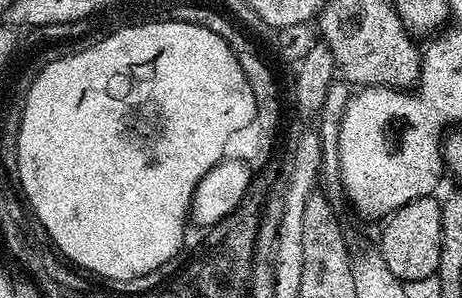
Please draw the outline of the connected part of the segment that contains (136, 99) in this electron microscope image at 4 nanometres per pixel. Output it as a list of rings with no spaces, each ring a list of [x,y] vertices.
[[[169,20],[142,22],[139,26],[122,26],[99,42],[91,41],[83,51],[66,52],[62,57],[50,60],[36,76],[31,90],[25,94],[23,116],[20,120],[18,186],[21,193],[22,190],[26,193],[25,205],[34,209],[39,224],[46,229],[47,236],[58,245],[57,253],[67,263],[90,276],[132,280],[136,276],[144,276],[144,272],[160,268],[160,264],[168,260],[179,257],[178,249],[181,248],[182,237],[186,234],[190,202],[197,185],[214,165],[223,160],[225,144],[232,137],[232,132],[247,125],[256,112],[256,100],[253,99],[252,89],[241,72],[238,55],[224,40],[220,40],[220,36],[216,36],[216,32],[208,32],[208,28],[196,24]]]

